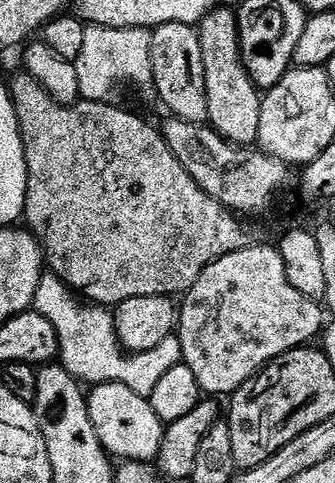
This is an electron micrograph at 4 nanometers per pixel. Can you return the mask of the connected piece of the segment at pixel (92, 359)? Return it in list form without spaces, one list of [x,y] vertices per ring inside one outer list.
[[[42,274],[39,289],[35,289],[32,310],[47,317],[47,321],[55,325],[55,333],[59,337],[59,362],[82,384],[118,383],[147,397],[155,393],[155,385],[159,385],[163,373],[175,369],[175,365],[183,362],[181,342],[177,340],[176,334],[169,335],[150,351],[126,351],[117,336],[113,311],[108,307],[82,301],[58,275]]]

